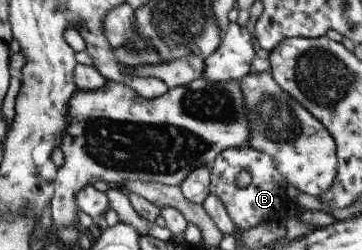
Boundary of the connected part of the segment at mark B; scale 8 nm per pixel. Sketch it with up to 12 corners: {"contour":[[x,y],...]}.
{"contour":[[249,146],[212,160],[208,192],[246,231],[293,201],[273,159]]}

